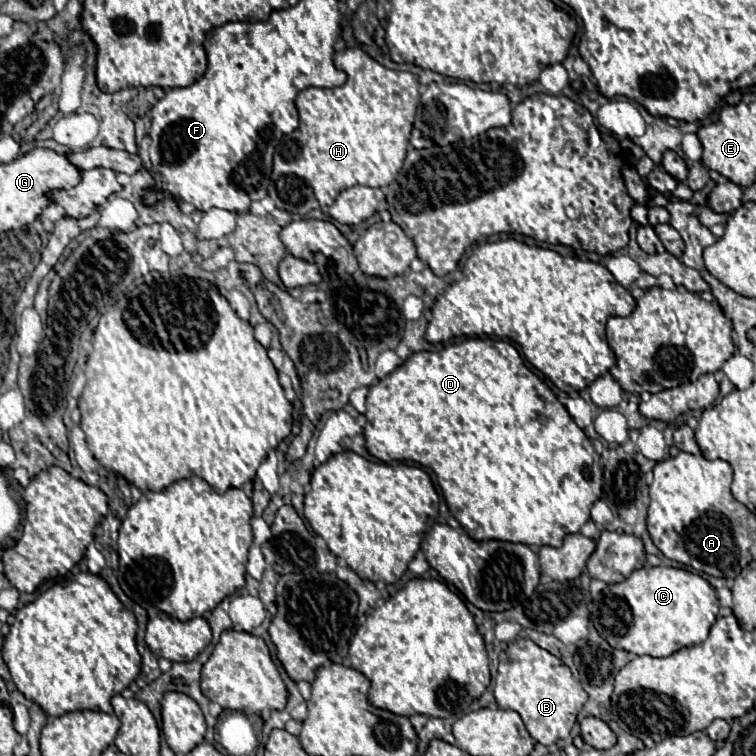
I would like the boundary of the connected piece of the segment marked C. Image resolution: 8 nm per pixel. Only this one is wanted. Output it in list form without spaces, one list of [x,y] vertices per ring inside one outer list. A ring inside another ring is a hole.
[[[644,566],[624,582],[604,588],[594,606],[592,622],[612,648],[664,658],[680,648],[702,644],[718,618],[718,608],[718,596],[702,576],[682,568]]]

